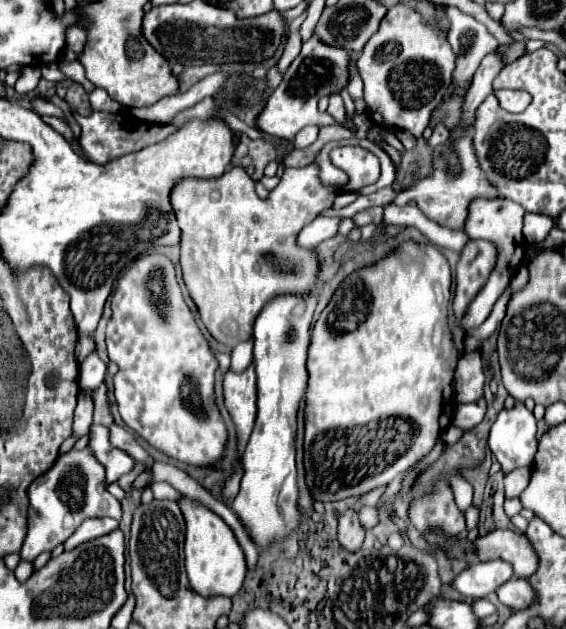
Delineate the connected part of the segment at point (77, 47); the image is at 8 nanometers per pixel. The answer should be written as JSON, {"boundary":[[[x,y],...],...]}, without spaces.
{"boundary":[[[73,26],[69,28],[67,32],[67,46],[73,50],[73,52],[81,52],[83,50],[83,44],[85,44],[85,30],[81,26]]]}

